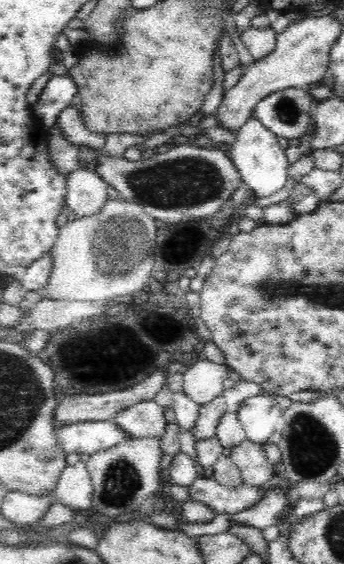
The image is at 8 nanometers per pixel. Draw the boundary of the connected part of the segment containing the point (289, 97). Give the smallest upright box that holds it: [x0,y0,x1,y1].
[254,88,313,140]

